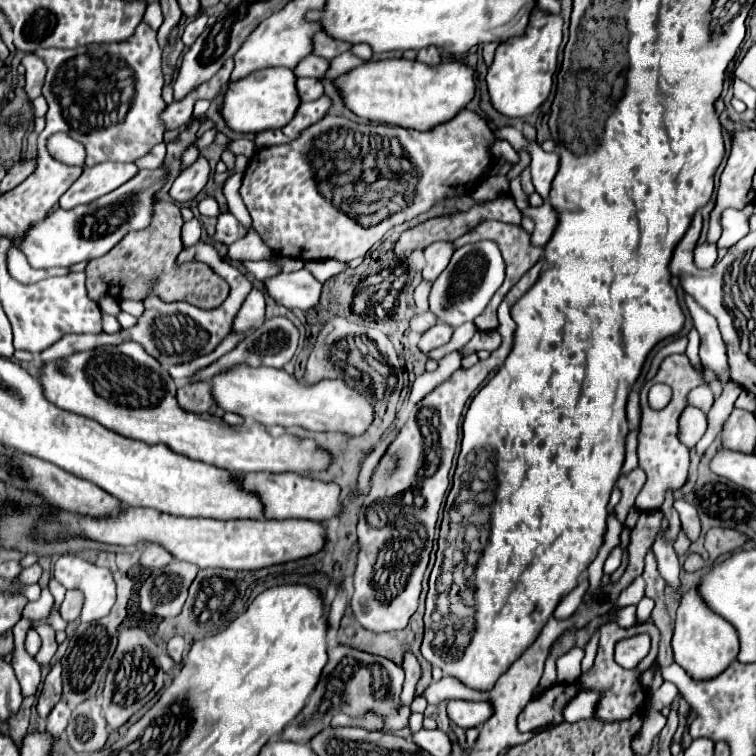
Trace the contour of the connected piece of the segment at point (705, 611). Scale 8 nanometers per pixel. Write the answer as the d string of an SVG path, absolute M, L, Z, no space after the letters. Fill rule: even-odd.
M689 590L681 598L671 644L673 644L675 662L685 672L689 672L693 680L709 680L713 676L719 676L721 672L725 672L725 668L729 668L729 664L739 654L739 640L733 626L715 612L711 612L695 590Z

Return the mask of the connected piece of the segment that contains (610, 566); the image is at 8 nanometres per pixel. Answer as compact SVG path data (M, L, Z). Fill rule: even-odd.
M620 543L619 546L612 550L611 556L609 556L609 558L607 558L607 562L605 562L605 568L603 568L603 572L605 572L605 574L613 574L613 572L617 570L621 564L622 554Z

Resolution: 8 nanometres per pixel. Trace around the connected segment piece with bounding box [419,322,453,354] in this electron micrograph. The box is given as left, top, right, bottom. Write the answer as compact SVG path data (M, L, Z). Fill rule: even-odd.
M439 322L439 324L435 324L433 328L429 328L429 330L421 336L421 340L419 340L419 350L427 354L429 350L447 344L447 342L451 340L451 336L453 336L453 328L449 328L447 324L441 324L441 322Z

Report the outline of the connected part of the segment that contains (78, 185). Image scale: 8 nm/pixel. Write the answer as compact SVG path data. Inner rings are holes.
M103 162L93 168L85 168L81 178L61 196L59 206L69 210L81 204L89 204L137 176L137 170L139 168L135 164L121 162Z

